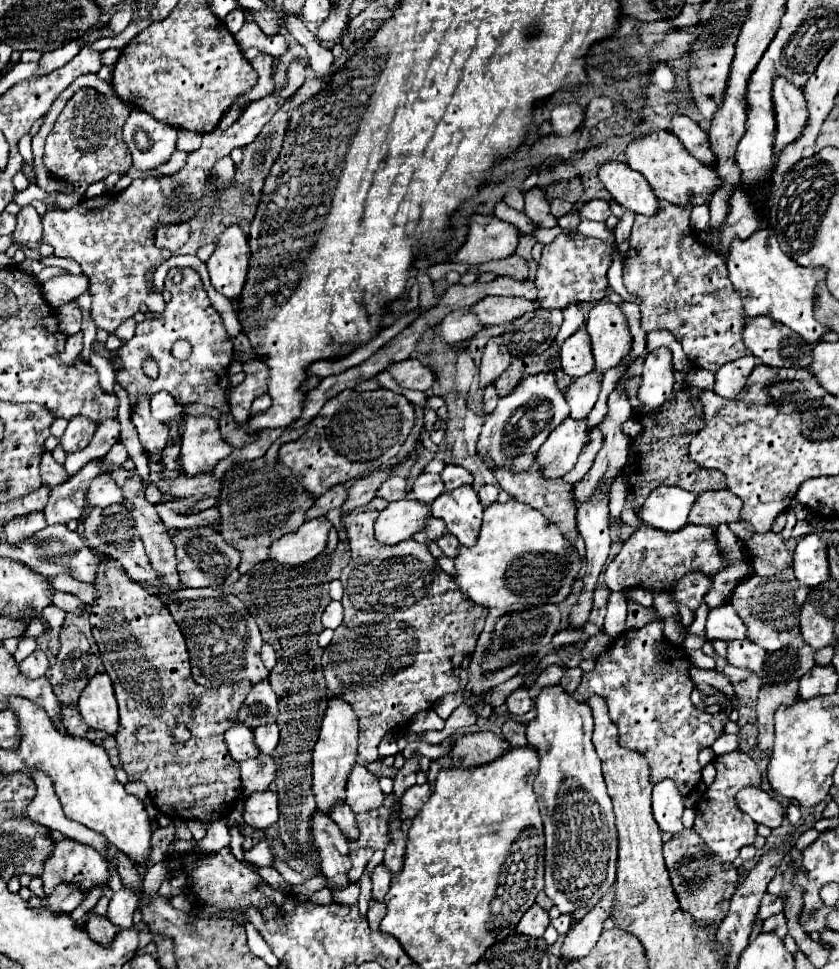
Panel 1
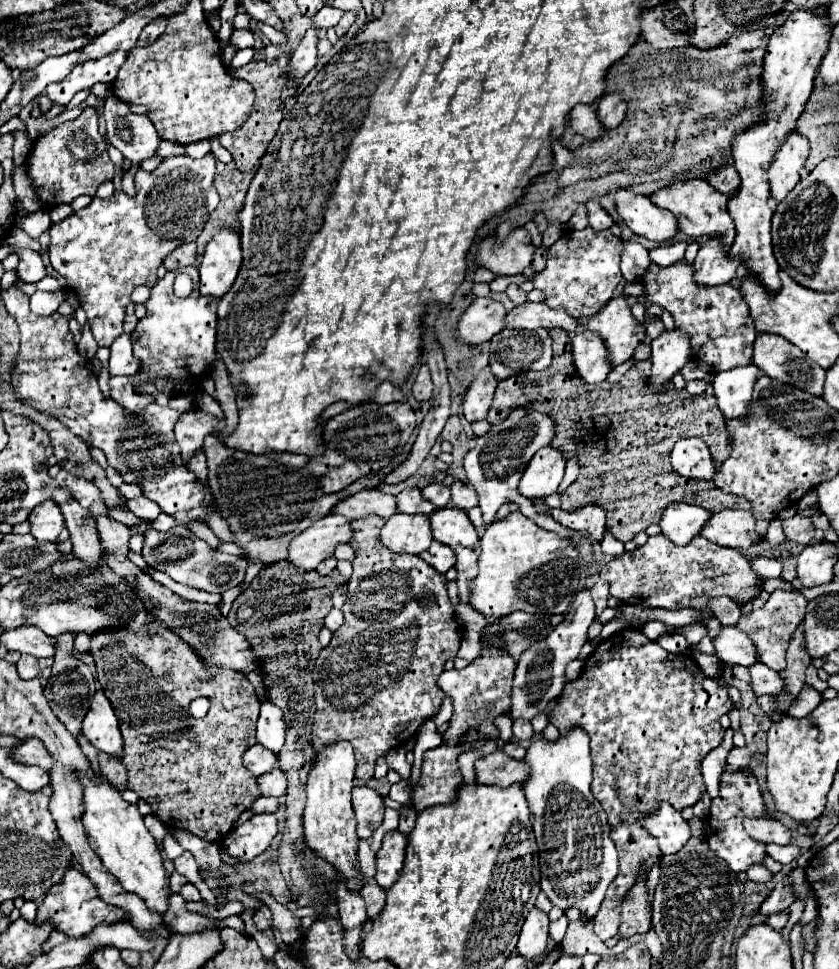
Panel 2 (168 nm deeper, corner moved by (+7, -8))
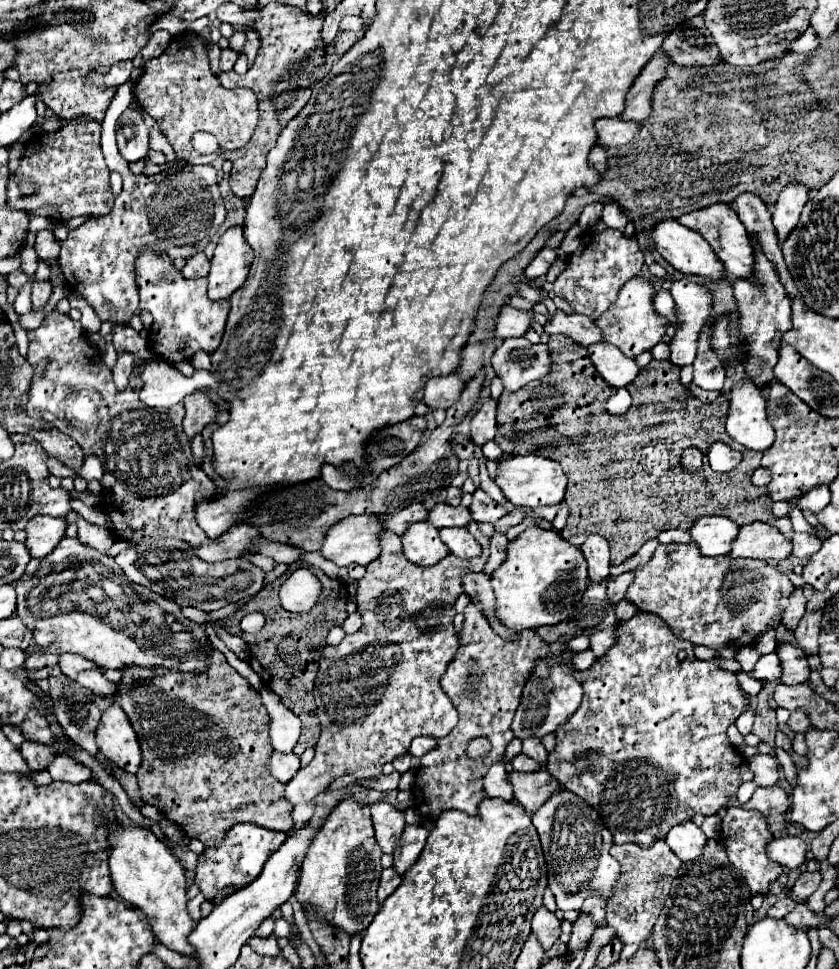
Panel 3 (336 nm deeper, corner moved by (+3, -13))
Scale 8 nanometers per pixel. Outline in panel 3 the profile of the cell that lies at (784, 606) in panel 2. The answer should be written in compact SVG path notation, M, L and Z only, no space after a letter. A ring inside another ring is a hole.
M781 643L781 645L777 645L777 655L779 655L781 665L783 665L781 683L785 683L785 685L807 683L811 667L807 663L805 653L799 647L793 647L789 643Z

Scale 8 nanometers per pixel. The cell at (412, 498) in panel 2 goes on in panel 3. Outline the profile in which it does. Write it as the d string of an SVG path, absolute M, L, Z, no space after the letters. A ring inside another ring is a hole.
M439 503L435 509L429 511L429 523L435 525L437 529L443 527L467 527L473 521L473 517L469 515L469 509L459 505L459 507L451 507L447 503Z

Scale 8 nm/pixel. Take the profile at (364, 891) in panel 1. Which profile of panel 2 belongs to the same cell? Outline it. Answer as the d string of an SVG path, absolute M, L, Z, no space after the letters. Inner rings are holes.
M359 840L357 846L357 868L361 870L361 882L369 882L375 876L375 852L371 852L367 840Z

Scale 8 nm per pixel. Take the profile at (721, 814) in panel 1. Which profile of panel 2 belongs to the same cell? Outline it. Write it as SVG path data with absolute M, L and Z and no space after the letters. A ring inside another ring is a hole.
M725 770L721 774L719 796L711 800L711 810L707 820L709 824L707 844L735 872L743 872L751 864L759 864L765 856L765 844L753 842L753 838L749 838L749 834L743 830L741 826L743 816L765 816L765 804L763 804L759 782L755 774L749 774L747 770Z

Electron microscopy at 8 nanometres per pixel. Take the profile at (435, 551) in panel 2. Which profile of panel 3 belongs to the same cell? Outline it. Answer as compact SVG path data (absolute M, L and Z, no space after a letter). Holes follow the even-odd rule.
M467 573L463 577L463 589L465 593L473 599L477 599L477 603L481 603L481 613L487 617L489 625L493 627L493 631L497 631L497 635L501 637L511 637L511 639L517 639L517 633L511 631L509 627L505 627L497 615L495 615L495 595L493 595L493 589L491 589L491 577L485 575L485 573Z

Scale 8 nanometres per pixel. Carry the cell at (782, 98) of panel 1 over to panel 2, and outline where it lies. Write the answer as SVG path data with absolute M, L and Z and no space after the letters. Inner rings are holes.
M791 130L783 140L781 148L775 152L775 160L769 166L771 194L777 202L785 198L785 194L799 182L801 178L799 170L803 168L807 154L809 154L809 140L797 130Z

